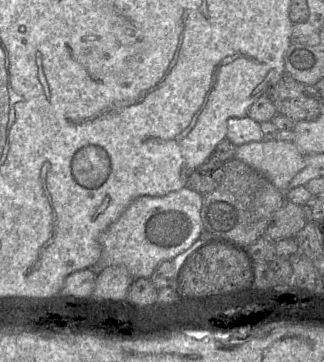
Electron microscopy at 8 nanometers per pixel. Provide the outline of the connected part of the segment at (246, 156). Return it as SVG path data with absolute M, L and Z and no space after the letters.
M262 140L236 146L235 159L259 172L283 193L287 192L289 183L295 175L305 167L305 155L298 150L293 142L289 141Z

